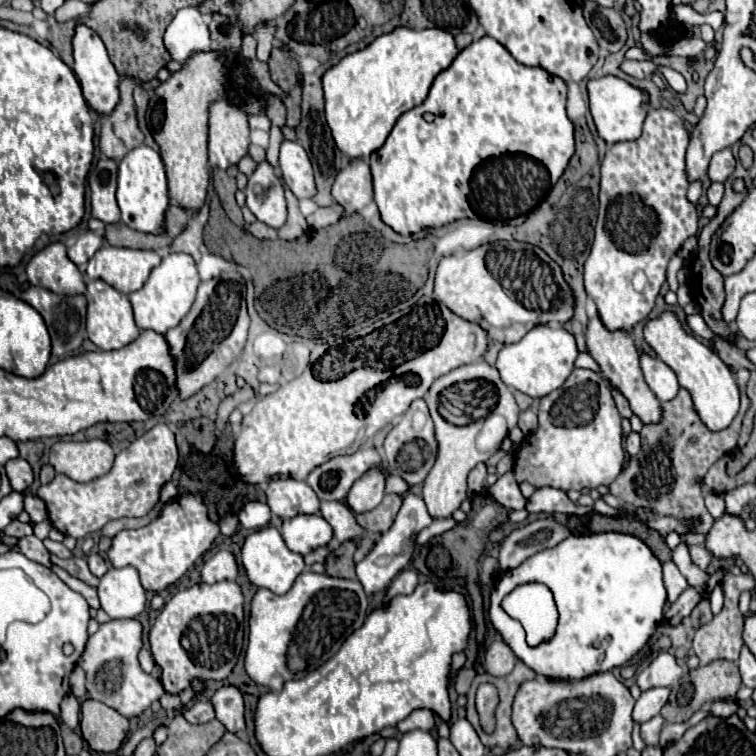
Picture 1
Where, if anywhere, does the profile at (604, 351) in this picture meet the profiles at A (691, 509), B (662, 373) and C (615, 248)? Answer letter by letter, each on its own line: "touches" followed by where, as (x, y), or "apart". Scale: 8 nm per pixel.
A: touches (661, 418)
B: touches (646, 383)
C: touches (609, 330)

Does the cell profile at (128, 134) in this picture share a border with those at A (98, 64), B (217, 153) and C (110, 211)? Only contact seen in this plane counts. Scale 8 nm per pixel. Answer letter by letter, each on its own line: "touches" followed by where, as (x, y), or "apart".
A: touches (119, 96)
B: apart
C: touches (111, 159)

